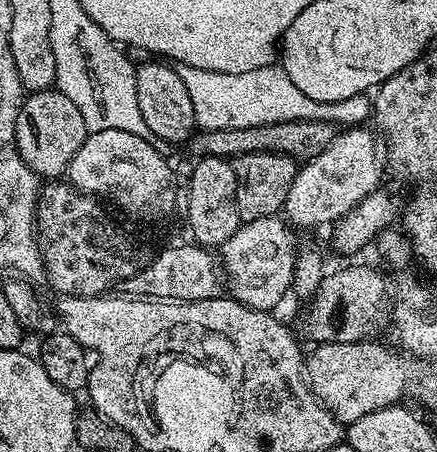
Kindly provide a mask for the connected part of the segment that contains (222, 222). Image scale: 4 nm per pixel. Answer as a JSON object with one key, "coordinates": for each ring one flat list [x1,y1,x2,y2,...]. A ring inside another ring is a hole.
{"coordinates":[[201,156,194,161,194,171,187,183,189,191,183,194,183,202,186,202,185,218,189,221,189,230,193,233,192,241,196,245,202,248,220,248,227,240,231,240,231,236,235,236,237,227,242,225,241,217,235,204,236,187,235,172,232,165,227,164,226,159]]}

